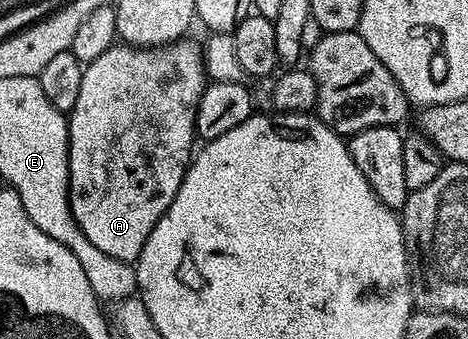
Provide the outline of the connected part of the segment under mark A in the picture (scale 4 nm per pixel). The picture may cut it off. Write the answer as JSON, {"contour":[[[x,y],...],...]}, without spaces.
{"contour":[[[184,38],[175,41],[173,44],[164,44],[162,48],[137,48],[122,42],[116,43],[101,58],[86,65],[81,78],[81,94],[77,94],[77,102],[69,113],[69,182],[71,183],[71,217],[79,223],[79,229],[83,236],[93,242],[99,250],[105,250],[118,260],[134,262],[139,259],[141,250],[149,238],[149,234],[157,226],[161,214],[169,210],[173,198],[177,198],[177,190],[185,178],[188,166],[193,159],[193,149],[197,144],[197,133],[195,131],[195,111],[199,105],[199,99],[204,88],[209,83],[203,49],[197,43],[194,44],[191,38]]]}

